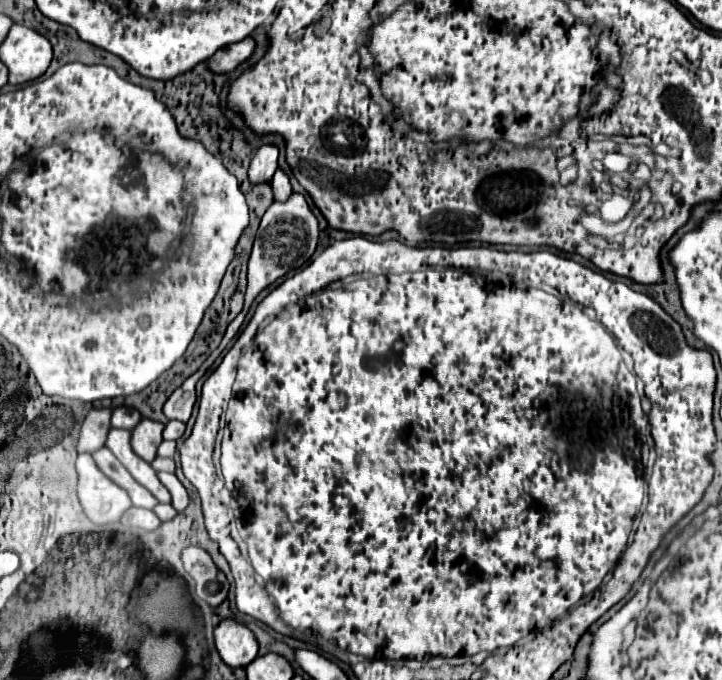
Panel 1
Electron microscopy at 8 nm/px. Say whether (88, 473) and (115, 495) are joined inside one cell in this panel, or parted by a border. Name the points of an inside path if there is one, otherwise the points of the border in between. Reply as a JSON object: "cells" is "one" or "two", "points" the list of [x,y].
{"cells":"one","points":[[94,493]]}

